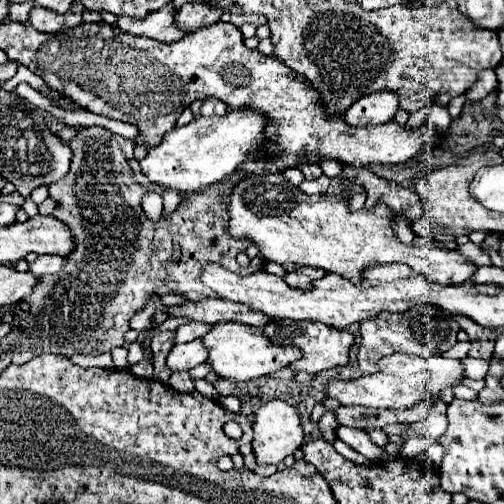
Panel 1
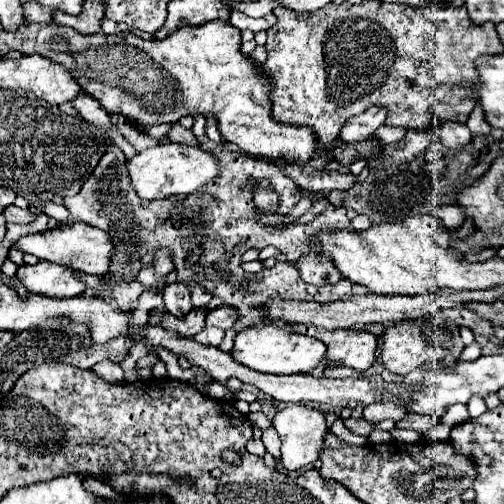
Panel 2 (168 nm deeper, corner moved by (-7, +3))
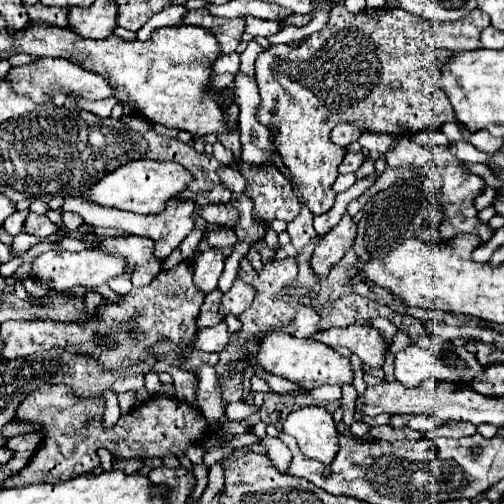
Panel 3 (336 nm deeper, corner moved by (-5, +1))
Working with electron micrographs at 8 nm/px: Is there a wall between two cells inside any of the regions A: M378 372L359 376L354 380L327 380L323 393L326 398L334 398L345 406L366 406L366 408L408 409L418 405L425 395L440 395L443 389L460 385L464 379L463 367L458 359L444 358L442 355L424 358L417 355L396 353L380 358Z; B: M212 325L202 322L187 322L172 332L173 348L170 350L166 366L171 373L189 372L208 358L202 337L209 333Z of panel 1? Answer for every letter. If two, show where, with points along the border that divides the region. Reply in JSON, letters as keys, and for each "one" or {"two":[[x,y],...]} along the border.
{"A":"one","B":{"two":[[201,339],[196,337],[191,341],[174,344]]}}

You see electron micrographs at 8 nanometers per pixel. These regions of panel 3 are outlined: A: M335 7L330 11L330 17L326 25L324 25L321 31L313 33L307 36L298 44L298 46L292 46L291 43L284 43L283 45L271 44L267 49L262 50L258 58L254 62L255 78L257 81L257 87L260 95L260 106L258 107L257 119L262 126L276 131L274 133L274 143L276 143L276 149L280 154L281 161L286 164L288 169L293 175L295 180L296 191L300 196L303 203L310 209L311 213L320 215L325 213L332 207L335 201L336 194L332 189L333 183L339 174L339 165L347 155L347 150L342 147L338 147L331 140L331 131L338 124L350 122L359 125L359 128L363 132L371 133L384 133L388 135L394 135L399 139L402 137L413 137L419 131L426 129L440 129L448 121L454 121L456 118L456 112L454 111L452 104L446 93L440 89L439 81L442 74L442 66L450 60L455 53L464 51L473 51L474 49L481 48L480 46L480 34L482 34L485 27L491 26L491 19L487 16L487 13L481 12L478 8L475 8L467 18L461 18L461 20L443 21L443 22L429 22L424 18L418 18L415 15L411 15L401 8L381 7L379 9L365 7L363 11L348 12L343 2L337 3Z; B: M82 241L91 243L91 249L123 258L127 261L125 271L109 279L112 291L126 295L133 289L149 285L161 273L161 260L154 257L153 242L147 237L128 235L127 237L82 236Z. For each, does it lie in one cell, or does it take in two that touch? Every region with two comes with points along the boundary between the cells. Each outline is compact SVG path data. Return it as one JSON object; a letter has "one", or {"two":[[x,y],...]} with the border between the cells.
{"A":"one","B":"one"}

